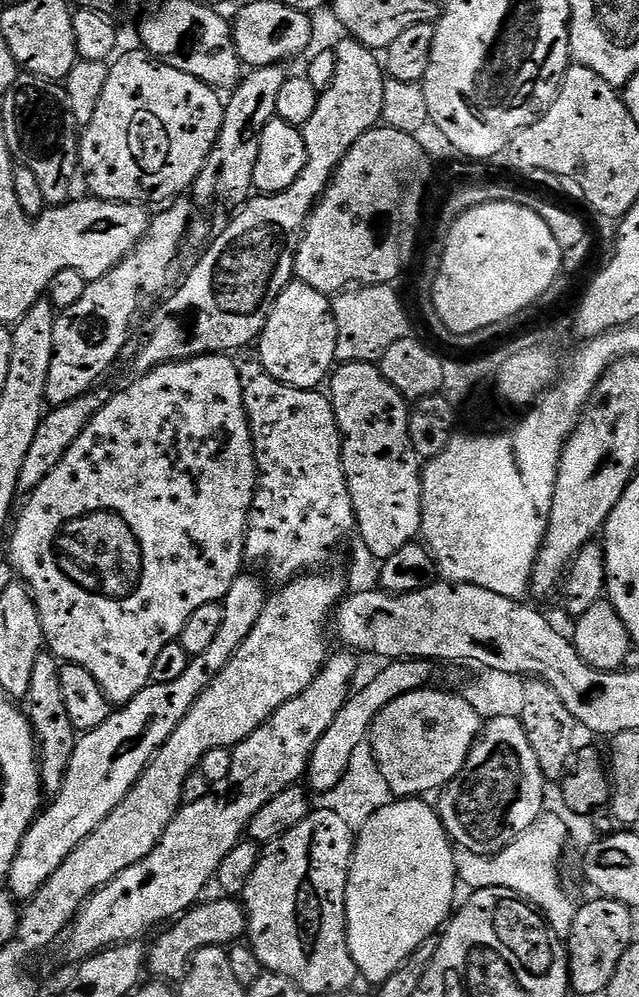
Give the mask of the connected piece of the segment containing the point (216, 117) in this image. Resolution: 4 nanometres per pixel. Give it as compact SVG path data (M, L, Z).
M143 50L119 56L111 61L94 118L90 118L78 136L82 180L88 183L92 191L89 193L97 200L139 202L145 206L151 205L151 200L171 202L183 197L196 183L198 174L202 174L206 158L210 158L210 150L214 150L214 142L218 142L222 130L225 101L221 93L206 82L182 74L182 70L174 70L174 66L162 63Z

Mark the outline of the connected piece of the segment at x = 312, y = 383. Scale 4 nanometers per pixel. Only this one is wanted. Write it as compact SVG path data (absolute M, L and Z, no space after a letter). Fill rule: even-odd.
M293 279L278 294L272 303L270 314L264 323L264 329L258 337L260 344L260 364L267 375L274 377L278 382L295 388L310 388L313 390L321 387L320 383L329 379L334 365L337 363L336 347L338 346L338 326L332 313L332 300L325 293L314 290L314 286L306 286L301 280Z

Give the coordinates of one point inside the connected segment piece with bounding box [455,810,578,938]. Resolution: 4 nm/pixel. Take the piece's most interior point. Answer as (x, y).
(530, 866)

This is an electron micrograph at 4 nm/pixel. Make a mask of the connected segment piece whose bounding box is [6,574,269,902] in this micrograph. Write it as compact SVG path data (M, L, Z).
M242 574L234 578L234 586L222 601L222 630L203 654L191 657L186 670L174 682L150 683L130 703L113 711L102 726L83 733L76 741L76 749L70 758L70 766L64 775L59 792L51 797L52 805L45 807L30 826L22 846L8 871L6 887L18 902L33 900L45 882L70 858L79 844L86 842L102 822L130 794L134 782L152 760L152 756L174 734L178 722L186 718L190 706L210 686L210 682L234 658L238 646L246 642L250 630L262 618L264 603L269 593L264 592L265 581L259 575Z

